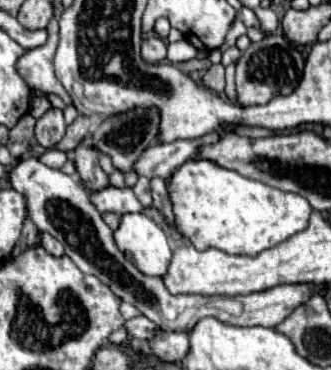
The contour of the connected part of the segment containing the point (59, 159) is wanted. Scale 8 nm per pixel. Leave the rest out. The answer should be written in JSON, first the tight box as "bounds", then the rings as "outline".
{"bounds":[39,149,67,169],"outline":[[[51,149],[51,151],[43,153],[39,161],[45,163],[45,165],[49,165],[49,167],[53,167],[53,169],[61,169],[65,165],[65,161],[67,161],[67,153],[59,151],[59,149]]]}

